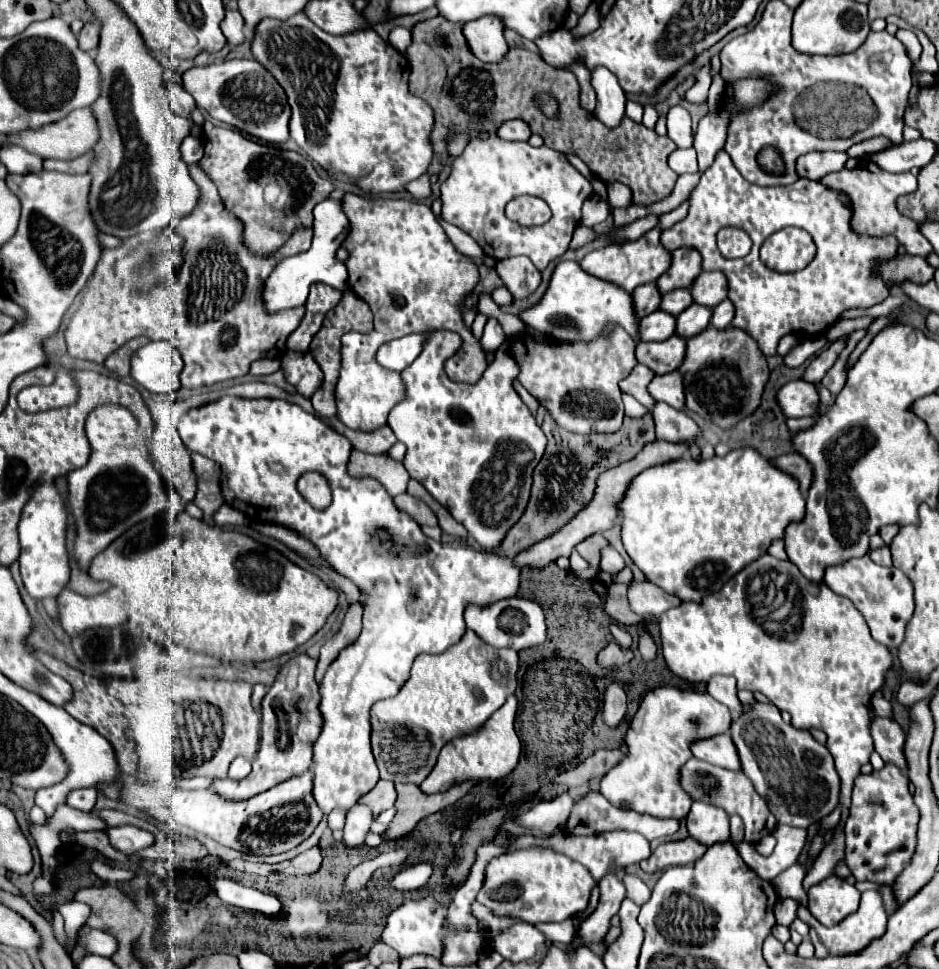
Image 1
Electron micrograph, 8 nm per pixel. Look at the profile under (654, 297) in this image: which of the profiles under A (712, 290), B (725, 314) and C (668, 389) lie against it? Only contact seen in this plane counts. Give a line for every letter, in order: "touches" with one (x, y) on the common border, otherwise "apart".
A: apart
B: apart
C: apart

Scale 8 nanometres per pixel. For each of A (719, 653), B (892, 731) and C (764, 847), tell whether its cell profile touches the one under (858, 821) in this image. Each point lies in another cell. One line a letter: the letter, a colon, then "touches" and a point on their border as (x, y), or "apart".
A: touches (848, 817)
B: touches (896, 765)
C: apart

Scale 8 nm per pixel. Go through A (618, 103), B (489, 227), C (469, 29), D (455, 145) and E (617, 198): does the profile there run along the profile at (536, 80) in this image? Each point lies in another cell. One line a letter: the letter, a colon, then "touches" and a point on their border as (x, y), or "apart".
A: touches (605, 125)
B: touches (555, 149)
C: touches (475, 55)
D: touches (453, 135)
E: touches (625, 186)

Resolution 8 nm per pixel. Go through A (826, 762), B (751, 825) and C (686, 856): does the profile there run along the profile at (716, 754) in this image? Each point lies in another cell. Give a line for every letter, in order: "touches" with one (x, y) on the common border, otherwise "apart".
A: touches (735, 750)
B: touches (714, 764)
C: apart

